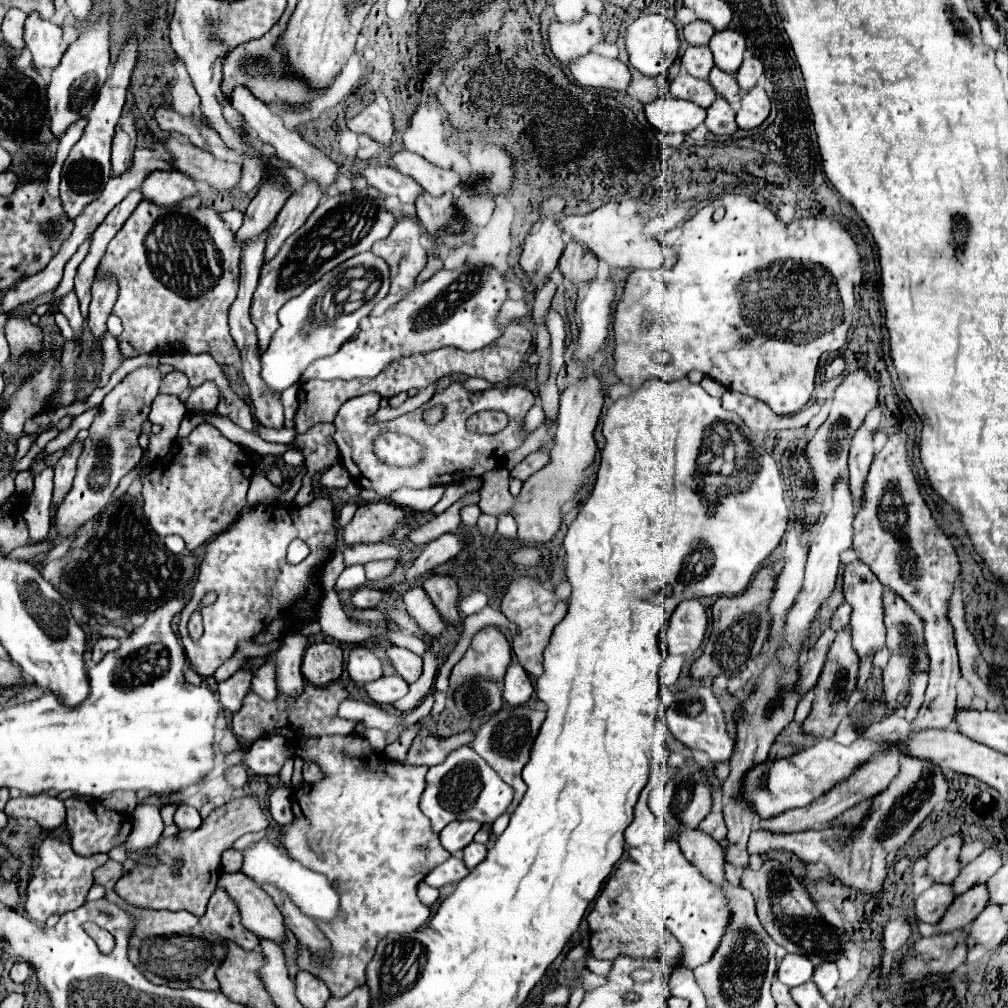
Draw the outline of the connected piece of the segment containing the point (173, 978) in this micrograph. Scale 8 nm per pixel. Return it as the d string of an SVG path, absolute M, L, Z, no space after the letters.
M215 888L207 912L201 918L193 916L191 912L157 912L149 908L135 908L131 904L121 908L127 908L127 912L137 918L137 930L129 944L129 960L153 984L163 984L169 988L219 990L215 974L223 964L227 940L245 950L259 948L259 938L241 924L241 912L237 904L223 888Z

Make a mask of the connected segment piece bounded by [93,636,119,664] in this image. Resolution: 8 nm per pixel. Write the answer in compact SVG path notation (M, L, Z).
M111 636L101 638L101 640L93 646L93 662L95 662L95 664L101 662L101 658L103 658L107 652L113 652L113 650L117 650L117 648L119 648L119 640L117 640L117 638L111 638Z

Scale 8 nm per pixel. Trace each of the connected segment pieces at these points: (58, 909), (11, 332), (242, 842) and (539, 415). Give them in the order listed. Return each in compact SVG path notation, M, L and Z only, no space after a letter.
M45 838L37 846L37 866L33 872L33 878L27 886L27 900L25 900L25 912L27 918L33 918L39 924L45 924L45 920L51 914L65 914L69 910L77 910L85 904L89 888L95 884L93 870L103 866L109 860L107 854L93 854L93 856L77 856L69 842L63 842L59 838Z
M9 318L5 336L11 348L11 358L19 358L25 352L39 352L43 346L41 328L33 326L27 318Z
M268 828L261 830L259 832L256 832L256 833L245 834L241 836L239 840L237 840L237 842L233 842L233 848L235 848L235 850L242 851L243 848L245 848L247 844L249 844L249 842L253 842L253 840L259 840L259 838L263 838L266 835L267 830Z
M537 398L535 400L535 404L531 406L531 410L527 412L527 418L525 418L525 426L533 432L541 422L543 422L543 418L545 418L545 412L543 412L543 408L541 408L541 400Z

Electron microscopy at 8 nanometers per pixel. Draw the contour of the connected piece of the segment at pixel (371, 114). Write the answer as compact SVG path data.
M375 98L373 102L369 102L357 116L347 122L347 126L349 130L367 134L381 144L389 144L393 136L391 110L383 98Z

